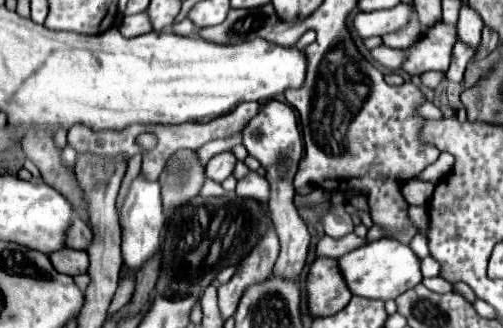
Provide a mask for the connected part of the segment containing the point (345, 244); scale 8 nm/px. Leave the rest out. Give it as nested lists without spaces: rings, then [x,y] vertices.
[[[348,234],[346,238],[330,238],[330,236],[322,236],[320,242],[316,244],[316,256],[318,258],[340,258],[344,254],[348,254],[354,248],[360,248],[362,244],[366,244],[364,238],[358,238],[356,234]]]

